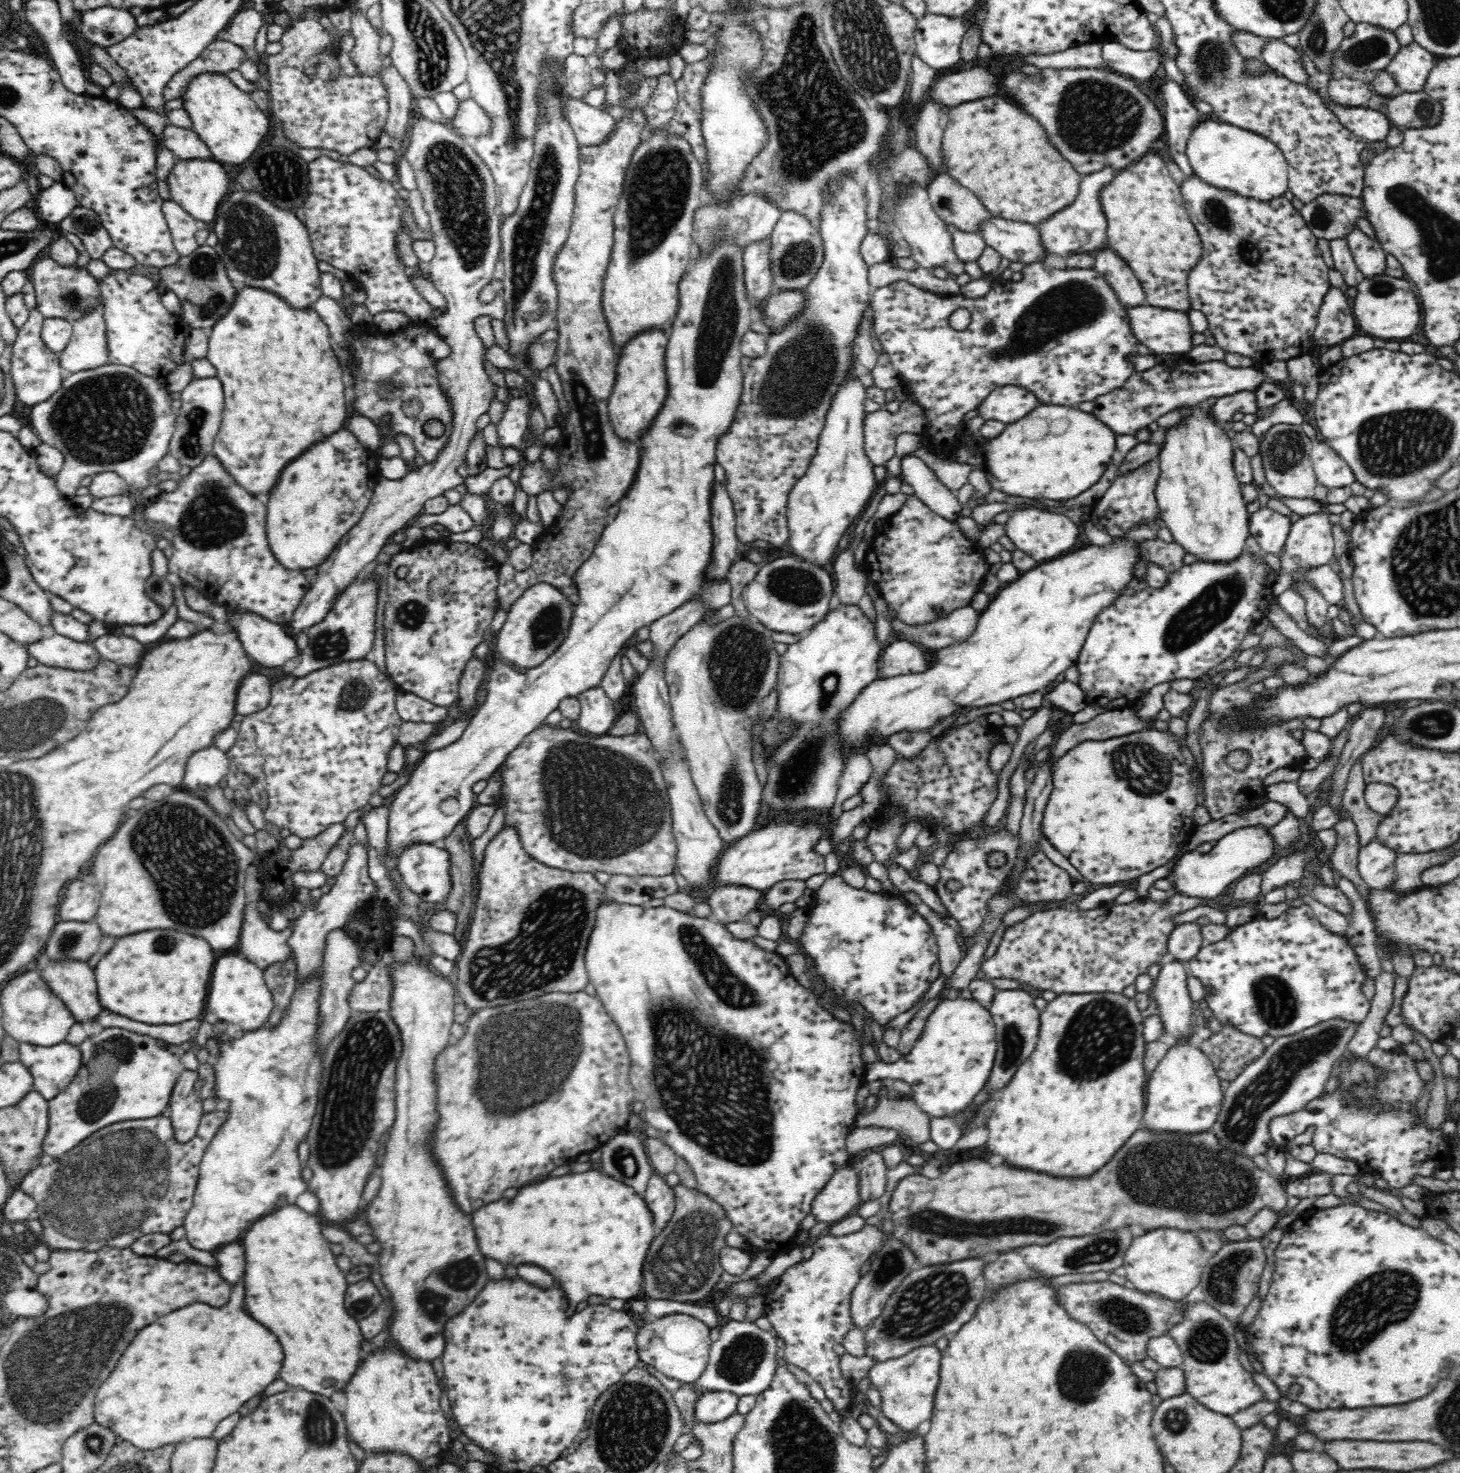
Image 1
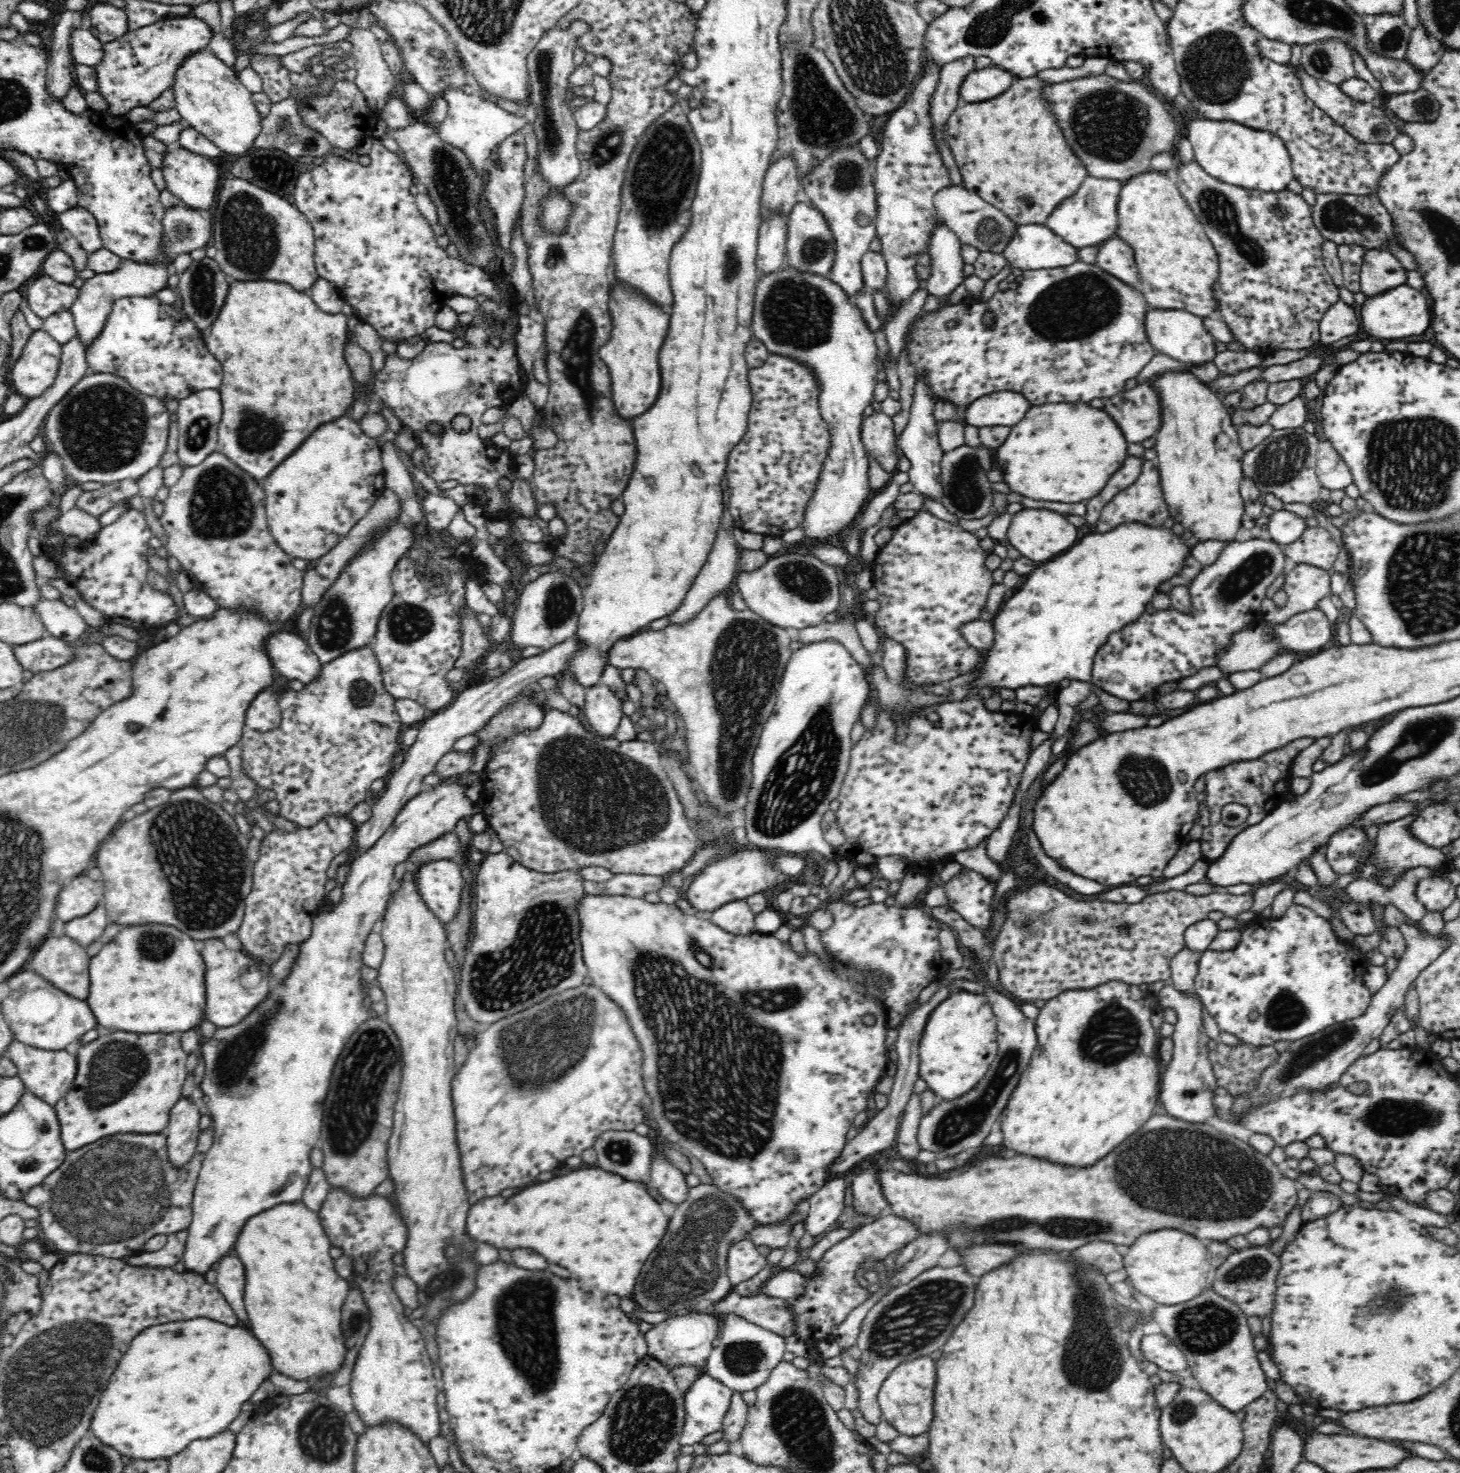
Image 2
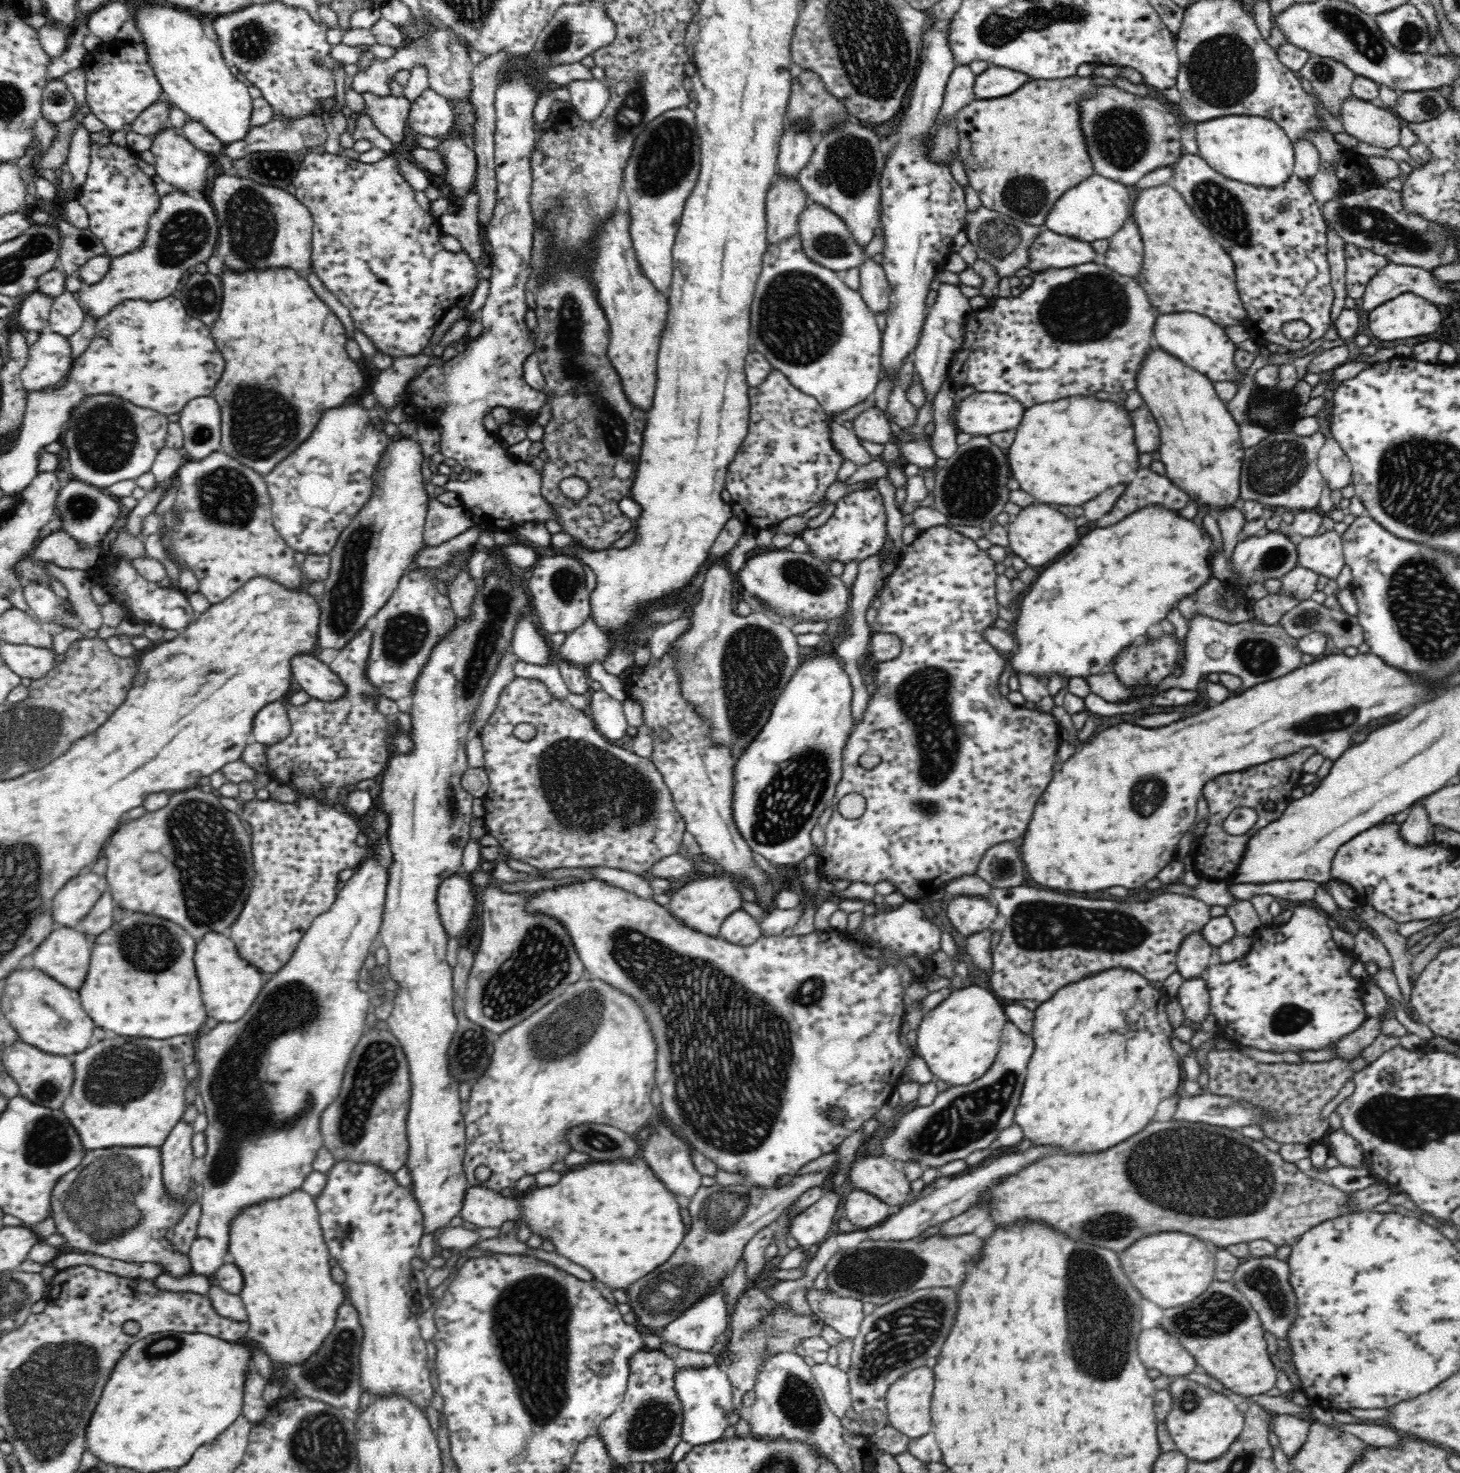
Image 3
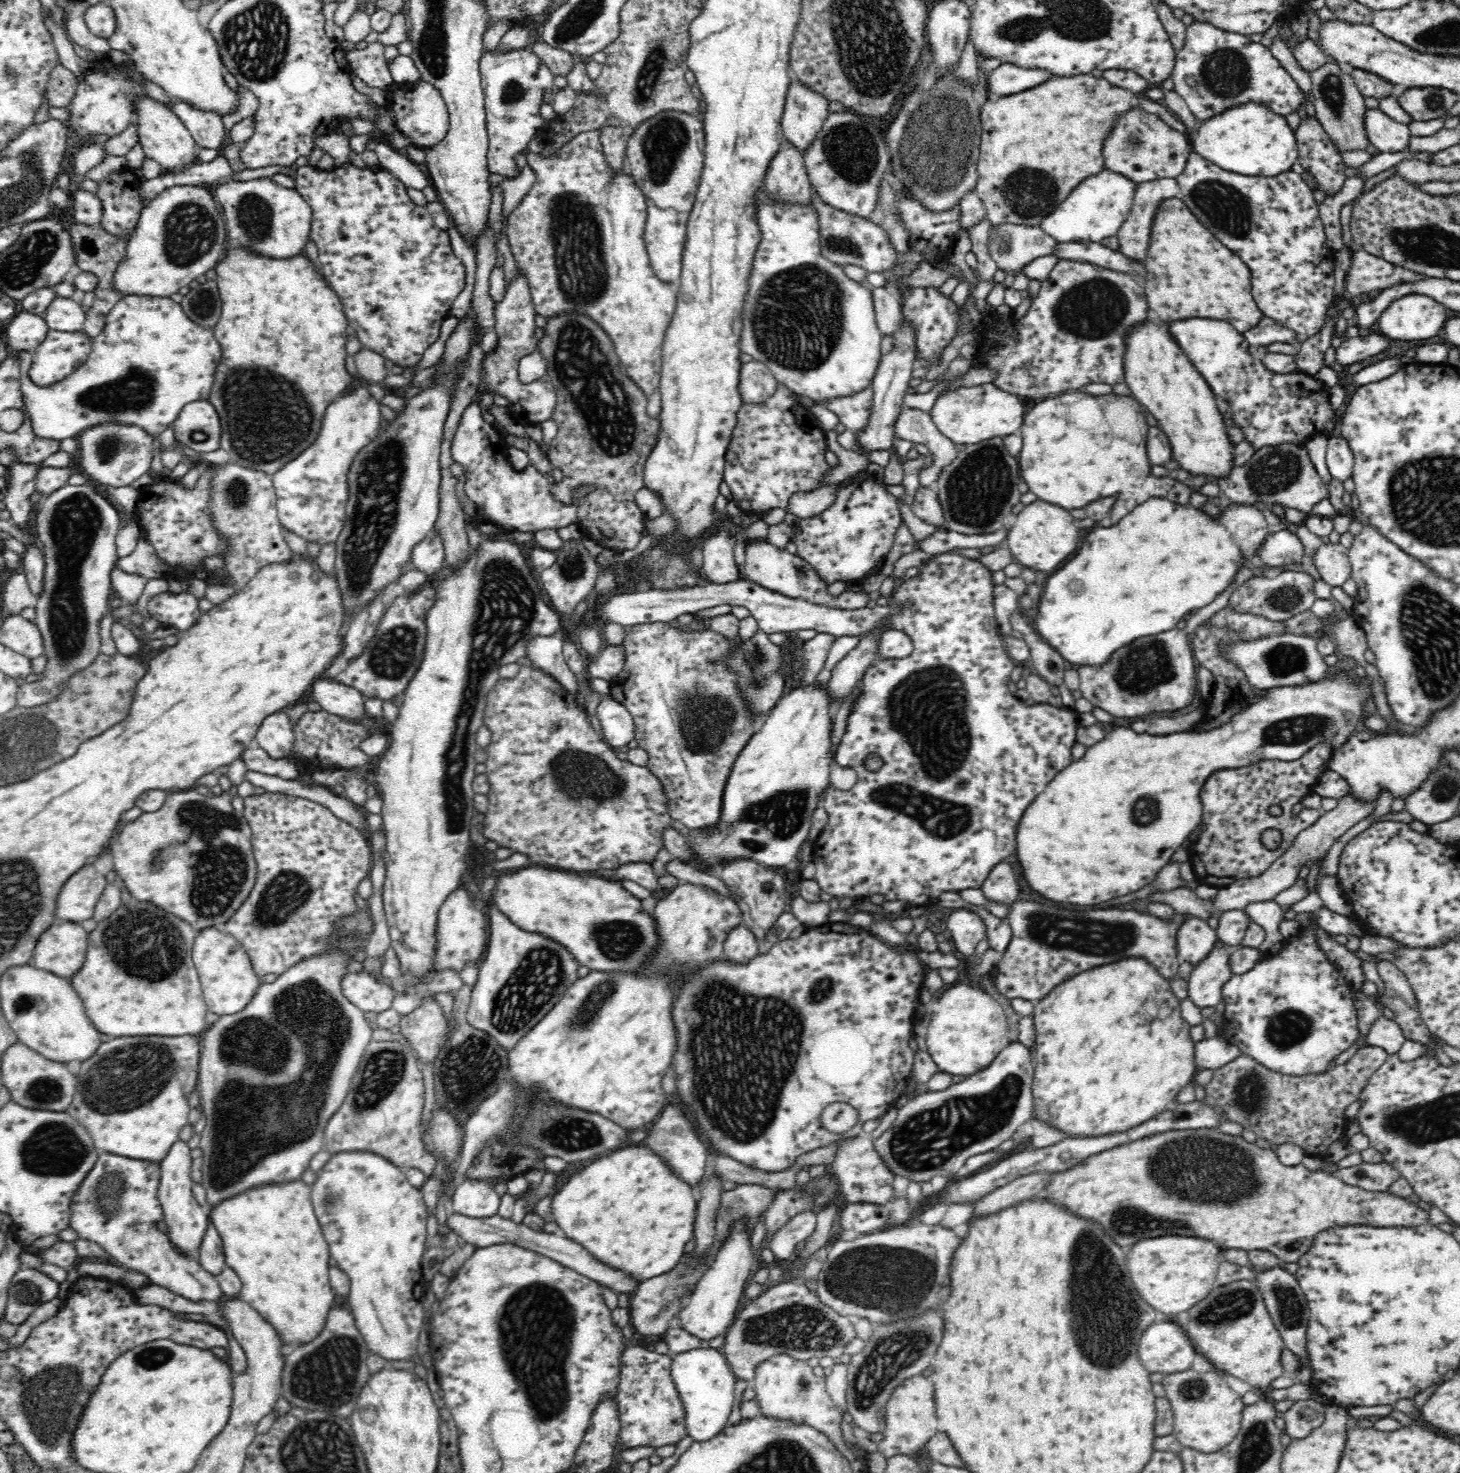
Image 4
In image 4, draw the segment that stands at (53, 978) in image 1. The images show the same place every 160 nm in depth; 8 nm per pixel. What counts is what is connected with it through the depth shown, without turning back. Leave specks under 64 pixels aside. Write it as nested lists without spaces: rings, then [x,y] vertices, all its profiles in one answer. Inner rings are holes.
[[[81,923],[54,924],[38,938],[28,964],[50,970],[58,977],[74,977],[86,960],[87,938]]]

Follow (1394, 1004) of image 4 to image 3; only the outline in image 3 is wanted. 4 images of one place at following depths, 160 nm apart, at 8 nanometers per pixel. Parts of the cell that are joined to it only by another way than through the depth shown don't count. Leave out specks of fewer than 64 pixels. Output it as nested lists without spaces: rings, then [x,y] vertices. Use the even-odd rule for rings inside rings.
[[[1359,930],[1355,935],[1355,946],[1352,953],[1363,963],[1374,962],[1378,970],[1389,970],[1393,972],[1393,960],[1389,950],[1384,946],[1384,943],[1369,930]]]

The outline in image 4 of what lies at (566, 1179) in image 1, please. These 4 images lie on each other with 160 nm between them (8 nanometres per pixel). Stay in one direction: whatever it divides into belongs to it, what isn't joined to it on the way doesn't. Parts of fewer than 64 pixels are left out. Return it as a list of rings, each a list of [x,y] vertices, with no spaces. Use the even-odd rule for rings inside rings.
[[[626,1146],[604,1154],[583,1169],[580,1176],[572,1175],[567,1182],[560,1192],[552,1194],[554,1220],[562,1228],[564,1236],[582,1244],[604,1264],[618,1268],[640,1282],[666,1274],[678,1264],[684,1254],[684,1246],[690,1242],[694,1232],[694,1187],[674,1176],[666,1161],[649,1146]],[[464,1178],[458,1182],[451,1195],[454,1212],[474,1218],[497,1214],[500,1196],[493,1184],[479,1178]]]

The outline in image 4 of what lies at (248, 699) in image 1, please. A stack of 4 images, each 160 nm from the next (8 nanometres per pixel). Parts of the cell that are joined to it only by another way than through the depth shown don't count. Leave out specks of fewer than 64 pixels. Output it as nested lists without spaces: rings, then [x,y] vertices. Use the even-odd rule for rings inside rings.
[[[284,710],[276,711],[265,718],[258,728],[254,745],[264,749],[272,759],[291,758],[294,746],[294,726]]]

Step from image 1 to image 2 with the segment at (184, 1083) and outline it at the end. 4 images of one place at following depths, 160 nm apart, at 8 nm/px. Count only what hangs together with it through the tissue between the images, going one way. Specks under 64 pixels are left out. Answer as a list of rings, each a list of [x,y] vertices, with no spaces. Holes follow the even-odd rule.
[[[180,1100],[173,1106],[166,1131],[167,1158],[174,1169],[181,1169],[194,1156],[199,1137],[199,1105]]]

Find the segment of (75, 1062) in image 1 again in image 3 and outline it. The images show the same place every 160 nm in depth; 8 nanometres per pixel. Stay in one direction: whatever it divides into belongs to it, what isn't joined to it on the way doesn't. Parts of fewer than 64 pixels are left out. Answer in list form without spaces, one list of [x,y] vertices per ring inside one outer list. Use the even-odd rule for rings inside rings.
[[[19,1040],[3,1051],[1,1063],[3,1070],[18,1084],[20,1096],[48,1109],[62,1109],[75,1079],[71,1057],[48,1054]]]

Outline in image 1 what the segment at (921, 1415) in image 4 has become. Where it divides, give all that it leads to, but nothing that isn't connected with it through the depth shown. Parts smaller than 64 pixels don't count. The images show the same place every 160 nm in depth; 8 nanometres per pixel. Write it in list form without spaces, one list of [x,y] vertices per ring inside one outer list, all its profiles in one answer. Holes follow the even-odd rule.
[[[936,1344],[919,1346],[912,1353],[886,1362],[874,1363],[874,1366],[870,1366],[868,1370],[867,1376],[881,1394],[882,1414],[908,1433],[932,1418],[941,1356],[942,1350],[938,1349]]]

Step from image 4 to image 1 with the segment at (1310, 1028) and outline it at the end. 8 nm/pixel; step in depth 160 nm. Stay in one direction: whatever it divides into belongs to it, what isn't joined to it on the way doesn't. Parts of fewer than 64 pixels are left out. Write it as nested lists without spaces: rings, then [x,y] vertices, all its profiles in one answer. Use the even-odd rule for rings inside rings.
[[[1306,903],[1300,907],[1290,907],[1276,919],[1253,919],[1249,923],[1234,928],[1221,941],[1214,944],[1204,944],[1197,956],[1188,961],[1188,968],[1190,968],[1190,977],[1194,977],[1202,982],[1206,990],[1204,1003],[1209,1007],[1215,1018],[1223,1025],[1230,1025],[1230,1027],[1234,1027],[1234,1029],[1246,1035],[1258,1037],[1259,1039],[1263,1036],[1274,1036],[1277,1039],[1278,1037],[1301,1033],[1303,1030],[1316,1026],[1321,1022],[1338,1018],[1361,1023],[1368,1018],[1370,1008],[1372,1008],[1371,1001],[1362,992],[1363,984],[1368,977],[1354,947],[1350,945],[1347,937],[1333,934],[1322,926],[1318,919],[1314,917],[1312,908]]]

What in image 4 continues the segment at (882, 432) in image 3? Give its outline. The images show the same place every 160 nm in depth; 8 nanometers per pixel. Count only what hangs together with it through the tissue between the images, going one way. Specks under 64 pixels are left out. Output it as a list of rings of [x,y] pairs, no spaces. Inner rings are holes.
[[[866,386],[856,394],[826,398],[815,404],[834,411],[847,430],[860,431],[868,424],[868,418],[872,412],[873,388]]]

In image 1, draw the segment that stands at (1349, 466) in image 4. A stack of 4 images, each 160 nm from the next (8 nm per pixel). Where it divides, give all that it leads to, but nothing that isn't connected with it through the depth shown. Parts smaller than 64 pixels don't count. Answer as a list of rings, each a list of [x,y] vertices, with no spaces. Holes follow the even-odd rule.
[[[1324,441],[1313,443],[1311,463],[1318,482],[1328,488],[1344,488],[1357,481],[1352,469]]]

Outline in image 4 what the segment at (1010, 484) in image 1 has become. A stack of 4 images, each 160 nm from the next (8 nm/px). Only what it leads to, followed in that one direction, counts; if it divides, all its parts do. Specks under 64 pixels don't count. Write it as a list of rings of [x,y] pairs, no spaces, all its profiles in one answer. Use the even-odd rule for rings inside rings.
[[[1082,391],[1064,393],[1036,403],[1023,417],[1020,435],[1023,438],[1020,451],[1020,472],[1030,490],[1066,510],[1082,508],[1102,496],[1116,496],[1130,486],[1142,484],[1150,476],[1150,462],[1146,454],[1146,440],[1149,431],[1146,410],[1130,394],[1110,392],[1104,395],[1090,395]]]

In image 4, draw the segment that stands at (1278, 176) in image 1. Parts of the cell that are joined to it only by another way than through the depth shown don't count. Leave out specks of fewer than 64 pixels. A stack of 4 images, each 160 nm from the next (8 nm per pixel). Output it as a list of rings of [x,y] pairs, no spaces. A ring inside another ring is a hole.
[[[1249,101],[1232,106],[1220,114],[1203,121],[1196,134],[1188,136],[1193,153],[1200,154],[1220,169],[1231,173],[1243,174],[1251,177],[1275,177],[1278,173],[1285,173],[1292,169],[1297,162],[1298,148],[1295,131],[1288,125],[1286,117],[1274,112],[1267,104]]]

